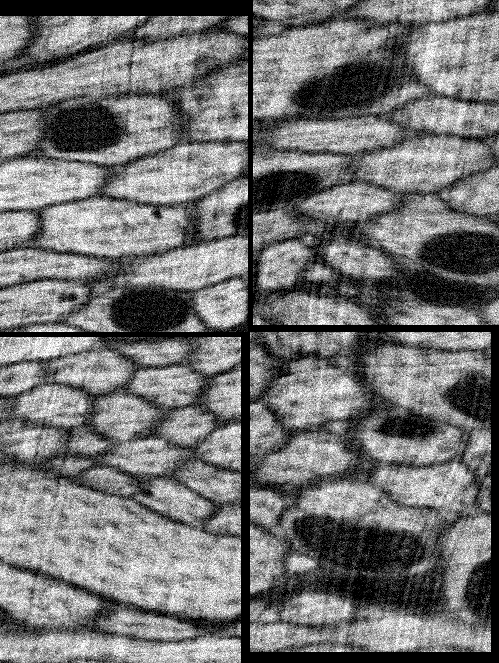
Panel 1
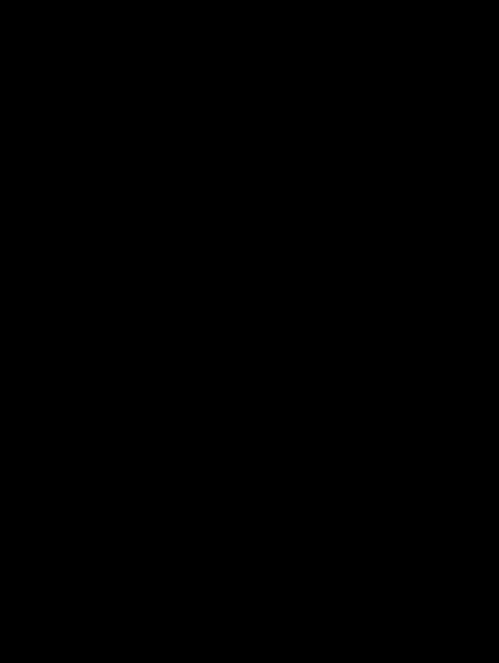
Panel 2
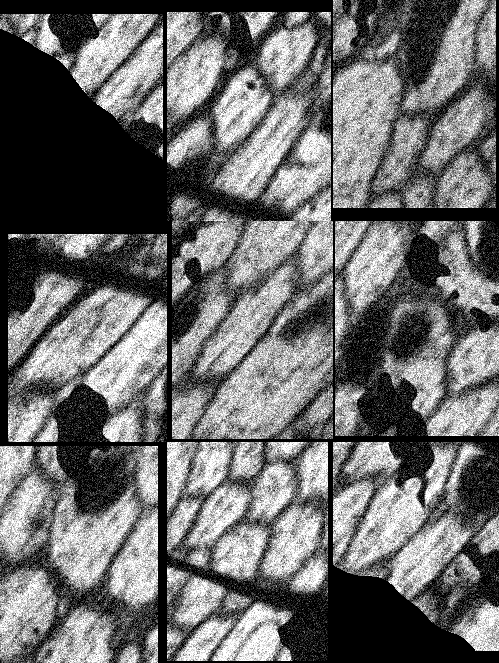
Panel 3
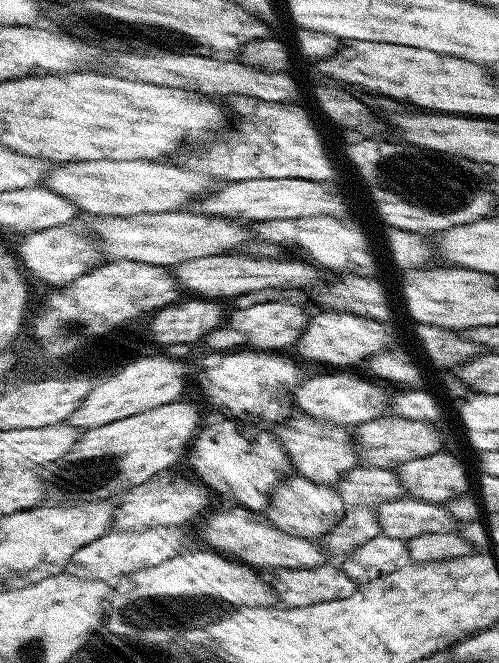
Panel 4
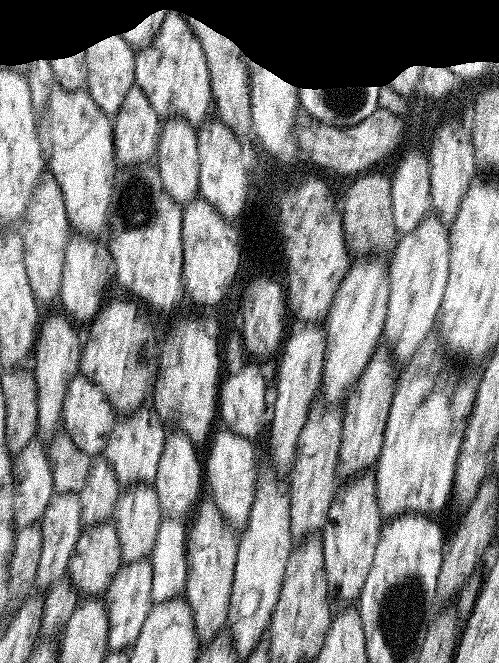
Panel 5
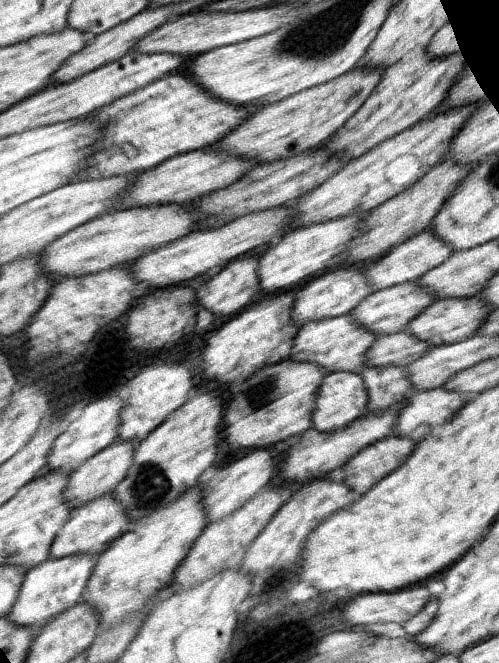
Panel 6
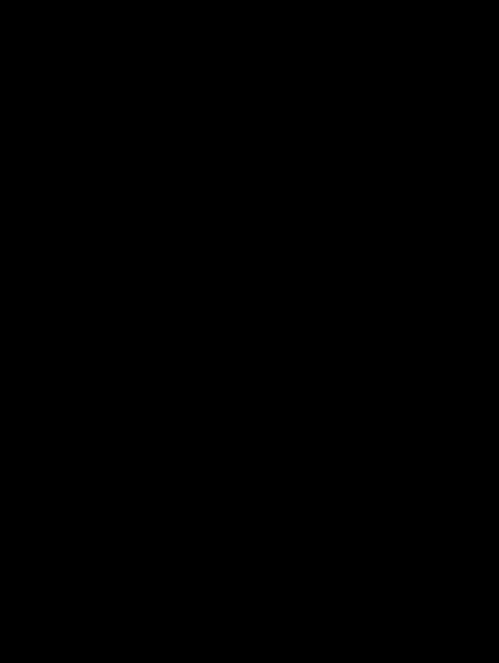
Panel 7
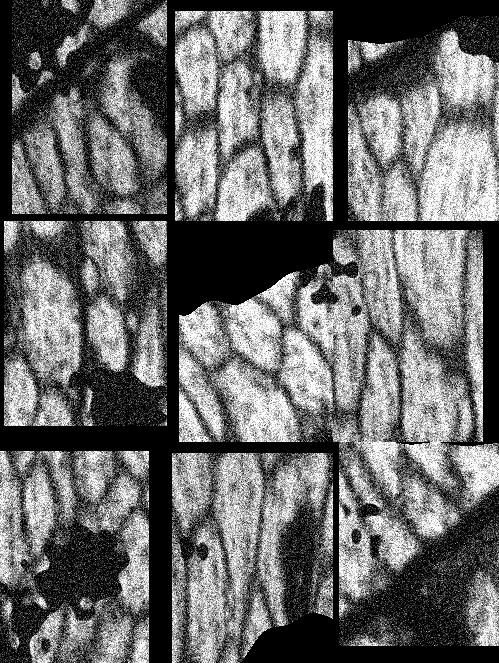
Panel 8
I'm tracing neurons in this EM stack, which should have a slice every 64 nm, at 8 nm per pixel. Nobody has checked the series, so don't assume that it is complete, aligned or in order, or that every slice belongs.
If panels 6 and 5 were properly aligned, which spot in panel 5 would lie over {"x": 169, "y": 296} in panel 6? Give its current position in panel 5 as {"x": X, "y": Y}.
{"x": 277, "y": 352}

